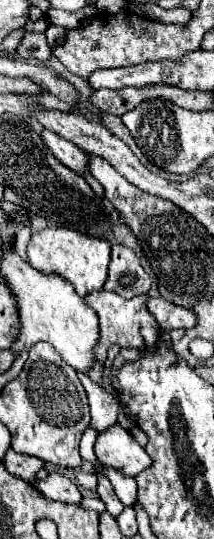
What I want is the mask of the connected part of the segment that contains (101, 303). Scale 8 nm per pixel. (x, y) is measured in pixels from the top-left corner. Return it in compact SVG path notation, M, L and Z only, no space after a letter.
M104 289L92 291L86 295L86 303L98 313L100 317L100 343L98 343L98 359L106 359L106 351L110 343L116 343L120 347L136 347L136 349L148 349L156 343L156 323L150 319L150 313L146 311L146 299L148 295L138 295L138 299L122 299L120 295L108 293Z

